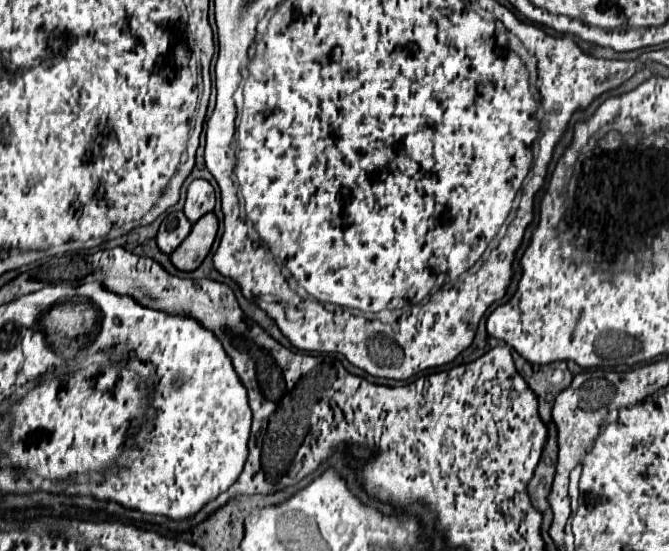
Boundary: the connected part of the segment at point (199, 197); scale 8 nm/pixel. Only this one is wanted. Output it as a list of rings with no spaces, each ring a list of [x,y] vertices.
[[[195,179],[187,189],[187,201],[183,207],[187,219],[191,219],[195,223],[195,221],[199,221],[199,217],[213,211],[213,207],[215,207],[213,185],[207,183],[205,179]]]

